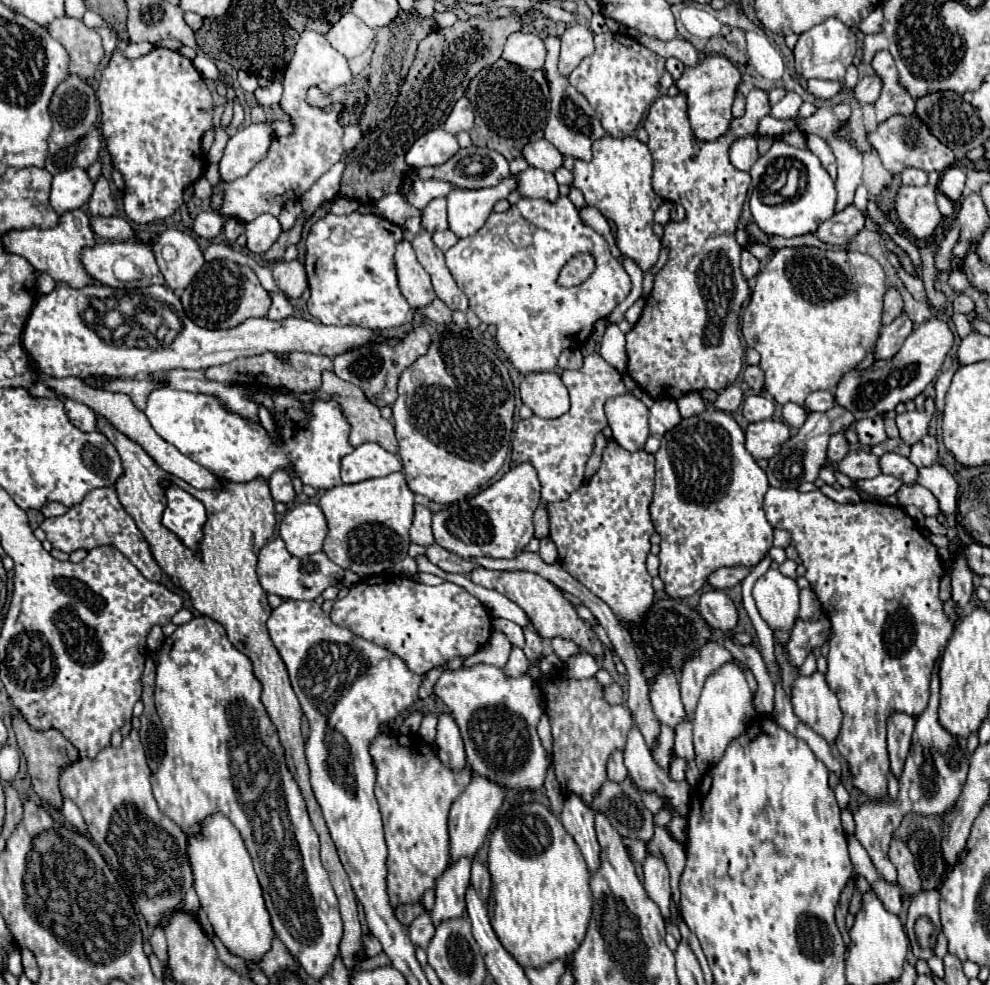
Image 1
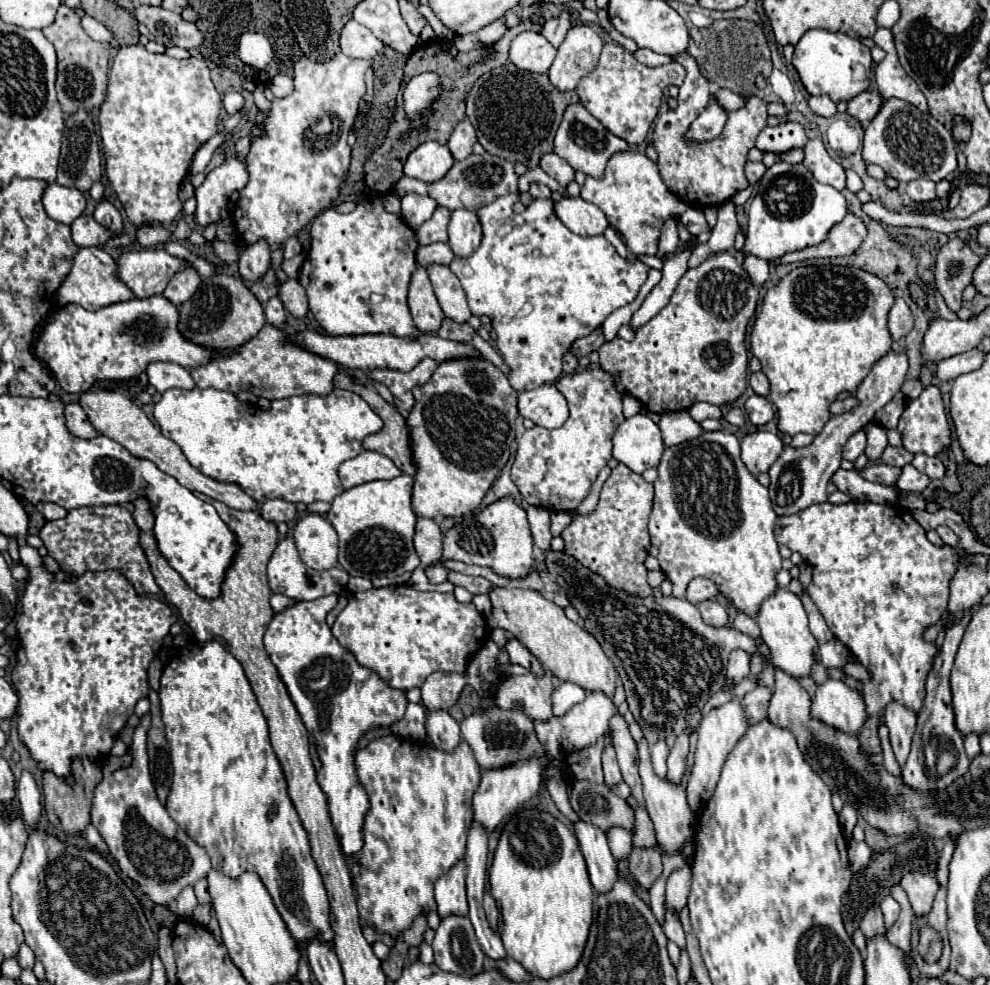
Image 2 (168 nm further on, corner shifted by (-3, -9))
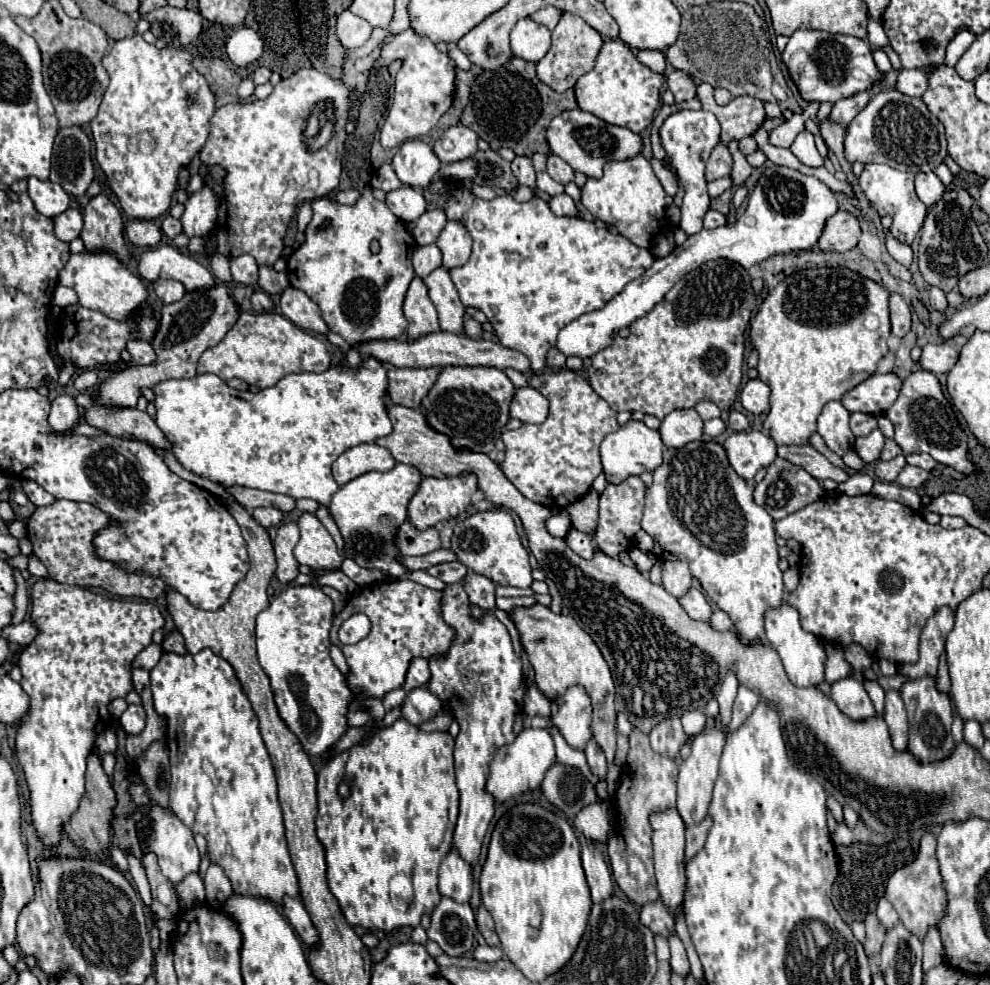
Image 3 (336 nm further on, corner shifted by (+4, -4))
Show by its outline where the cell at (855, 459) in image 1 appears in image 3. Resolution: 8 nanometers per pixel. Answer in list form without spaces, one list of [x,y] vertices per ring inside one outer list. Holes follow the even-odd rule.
[[[898,455],[898,457],[890,459],[890,461],[878,461],[874,473],[876,473],[876,477],[880,481],[892,483],[898,477],[898,473],[904,469],[904,465],[906,465],[906,457],[904,455]]]

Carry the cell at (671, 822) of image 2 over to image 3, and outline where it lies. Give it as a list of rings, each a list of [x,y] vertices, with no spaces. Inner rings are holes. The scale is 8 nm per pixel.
[[[676,809],[664,811],[664,815],[652,815],[652,843],[654,843],[654,867],[656,867],[656,879],[658,879],[658,891],[668,907],[668,911],[674,915],[678,907],[684,903],[686,893],[686,867],[684,867],[684,823]]]

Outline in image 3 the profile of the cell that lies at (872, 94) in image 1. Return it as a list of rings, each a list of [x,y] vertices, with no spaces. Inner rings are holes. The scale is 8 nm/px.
[[[860,93],[860,95],[848,97],[848,99],[840,99],[840,101],[834,103],[834,107],[832,107],[828,119],[846,127],[846,125],[866,107],[868,101],[870,101],[868,93]]]

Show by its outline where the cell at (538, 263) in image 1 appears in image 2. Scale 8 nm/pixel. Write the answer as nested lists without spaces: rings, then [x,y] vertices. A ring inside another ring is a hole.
[[[507,194],[507,196],[501,196],[499,200],[483,206],[477,210],[477,216],[481,220],[481,226],[483,226],[483,240],[481,240],[481,246],[467,258],[453,258],[453,262],[449,264],[451,272],[461,280],[461,286],[467,294],[467,300],[469,300],[469,308],[471,308],[471,314],[481,318],[481,316],[489,316],[491,322],[493,322],[493,328],[497,332],[497,350],[501,354],[501,358],[505,360],[505,364],[509,366],[509,374],[507,374],[507,380],[509,384],[513,386],[513,390],[517,392],[523,392],[523,390],[533,390],[533,388],[539,388],[541,384],[553,384],[561,378],[561,362],[563,362],[563,354],[571,348],[571,344],[583,336],[589,336],[593,330],[597,330],[603,320],[617,308],[629,304],[635,300],[641,284],[647,280],[647,272],[649,268],[641,262],[641,260],[623,260],[615,248],[605,240],[605,236],[591,236],[591,238],[585,238],[585,236],[579,236],[579,234],[573,234],[555,214],[555,202],[549,198],[549,200],[533,200],[527,210],[523,214],[515,214],[513,212],[513,204],[517,202],[517,194]],[[529,306],[531,312],[529,314],[523,314],[523,308]]]

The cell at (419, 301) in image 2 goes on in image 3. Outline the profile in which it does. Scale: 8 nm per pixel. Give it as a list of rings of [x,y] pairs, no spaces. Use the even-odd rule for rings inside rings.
[[[414,277],[414,281],[408,287],[406,299],[404,299],[404,317],[408,319],[408,337],[418,339],[428,333],[440,331],[436,309],[428,297],[428,289],[420,277]]]

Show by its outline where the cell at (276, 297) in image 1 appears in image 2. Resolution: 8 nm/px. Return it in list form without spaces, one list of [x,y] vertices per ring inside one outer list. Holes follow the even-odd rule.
[[[275,296],[271,298],[267,304],[265,304],[265,316],[267,316],[267,322],[275,328],[283,326],[285,320],[287,320],[287,314],[285,314],[285,308],[281,304],[281,300]]]

